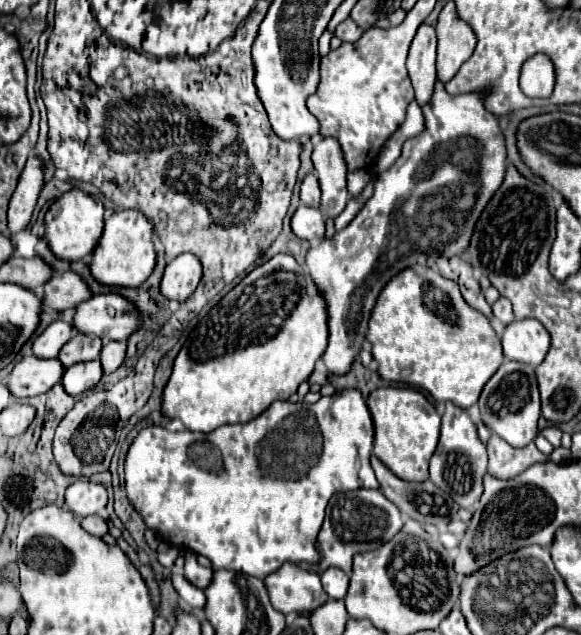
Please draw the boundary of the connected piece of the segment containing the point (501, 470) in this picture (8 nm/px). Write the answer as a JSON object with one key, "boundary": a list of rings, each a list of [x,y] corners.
{"boundary":[[[492,435],[488,439],[488,457],[488,471],[492,475],[498,475],[500,479],[512,479],[514,475],[530,467],[530,463],[548,459],[544,453],[536,449],[534,443],[528,443],[526,447],[512,447],[498,435]]]}

